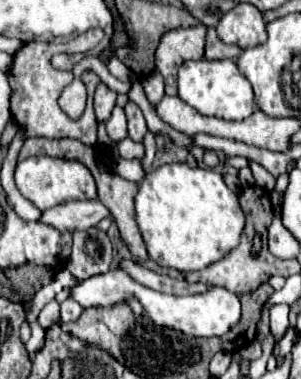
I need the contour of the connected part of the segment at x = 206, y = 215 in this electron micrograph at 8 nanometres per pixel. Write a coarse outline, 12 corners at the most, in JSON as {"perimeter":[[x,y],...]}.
{"perimeter":[[163,164],[135,214],[149,258],[203,270],[245,214],[221,174]]}

